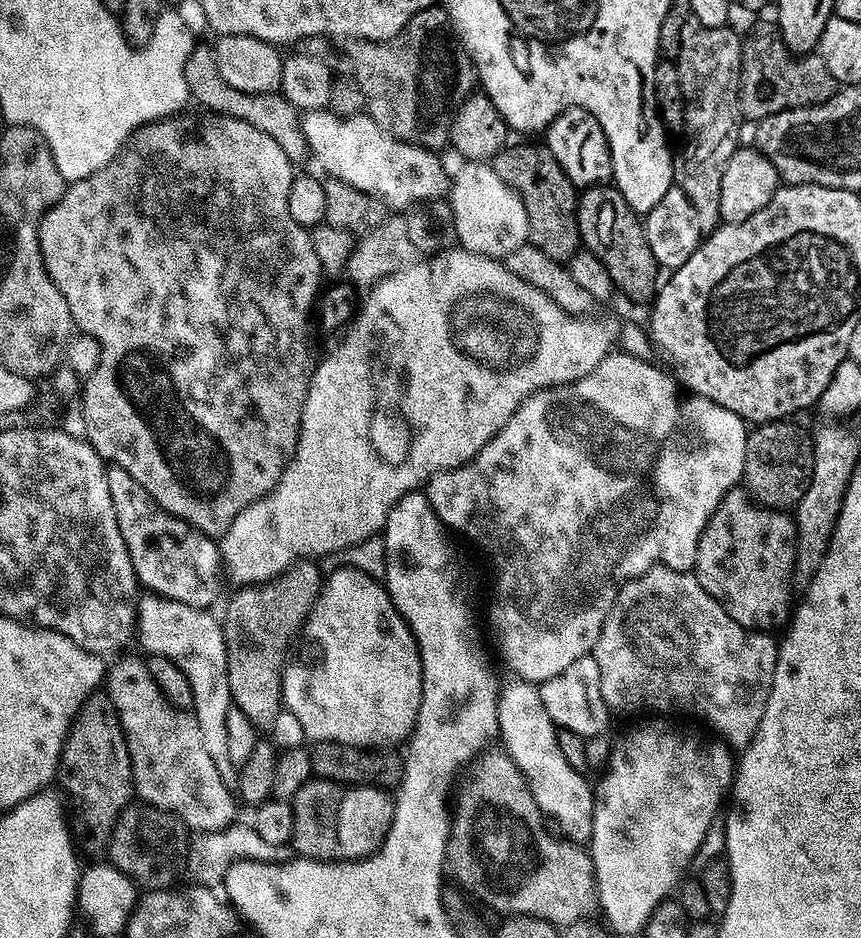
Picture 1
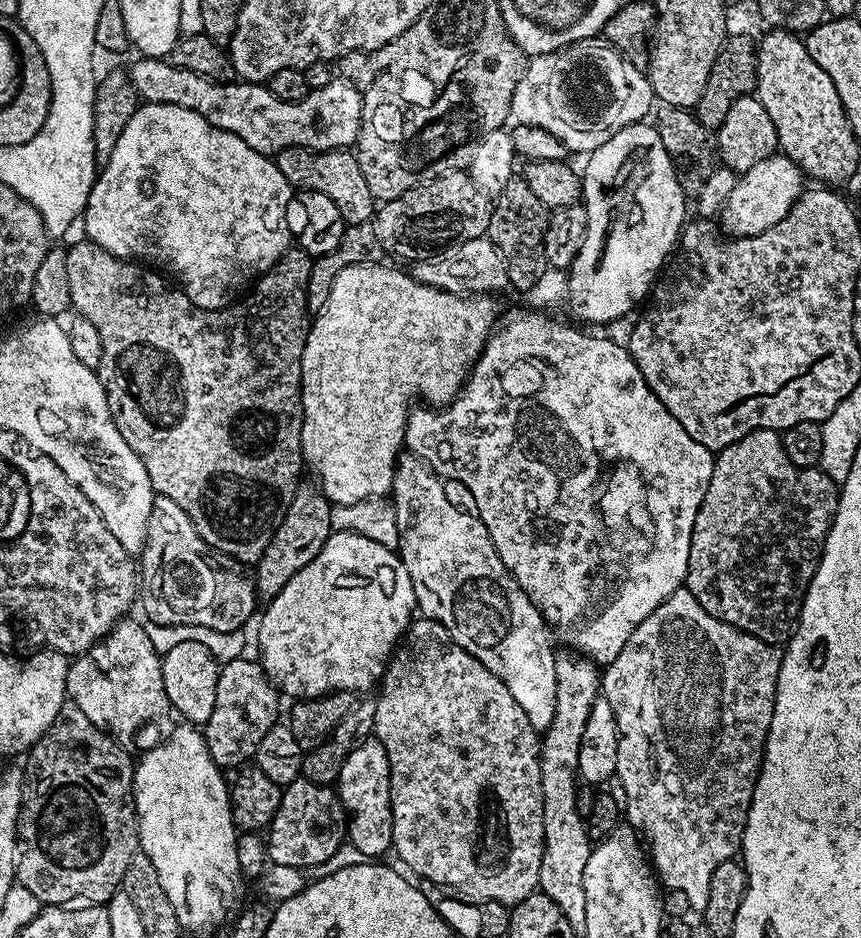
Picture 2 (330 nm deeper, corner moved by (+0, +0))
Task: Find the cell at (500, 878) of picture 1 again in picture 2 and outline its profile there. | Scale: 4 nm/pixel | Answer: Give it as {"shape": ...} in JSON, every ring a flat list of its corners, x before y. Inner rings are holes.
{"shape":[[427,618,413,619,408,625,408,631,402,637,402,643,392,653,392,659,388,661,388,668,384,672,384,678,379,685,378,693,375,697,376,713,374,714,374,726,376,727,374,736,380,741,381,746,386,750,386,758,390,766,390,802,392,803,392,848,394,852,400,855,400,860,405,864,403,867,409,873,417,872,420,876,425,876,428,880,433,880,436,884,449,884,452,888,457,888,461,892,461,897,467,898,472,902,483,902,485,900,493,900,505,906,514,906,522,898,526,898,531,892,537,891,540,882,540,867,542,866,542,854,544,853,544,799,542,798,542,774,540,773,540,746,541,737,534,730,534,726,530,726,530,718,526,718,526,710,522,710,522,706,518,706,518,702,514,702,514,694,510,694,510,690,506,690,506,686,501,680,495,676,490,670,486,670,486,666,482,666,482,662,478,662,478,658,474,658,474,654,470,654,466,650,462,650,462,646,458,646,458,642,454,642,454,638,450,638,450,634,446,630,446,626,442,626,437,620]]}

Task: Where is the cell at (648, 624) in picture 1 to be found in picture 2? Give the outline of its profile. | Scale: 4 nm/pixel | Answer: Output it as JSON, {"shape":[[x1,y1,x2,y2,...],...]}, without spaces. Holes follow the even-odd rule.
{"shape":[[681,586,637,626,634,634,630,634,626,646,622,646,619,654,603,669,602,696,610,702,616,719,618,733,616,776,622,780,623,789,626,790,627,823,646,841,650,863,659,883,665,889,682,890,682,894,690,898,690,909,693,913,702,914,706,910,706,898,710,895,710,877,714,875,714,869,722,866,722,862,733,859,741,851,750,802,754,798,754,786,760,776,764,748,768,745,770,722,774,718,776,683,781,659,782,652,779,647,714,618,701,606,698,598,694,598,694,594,688,591,687,587]]}

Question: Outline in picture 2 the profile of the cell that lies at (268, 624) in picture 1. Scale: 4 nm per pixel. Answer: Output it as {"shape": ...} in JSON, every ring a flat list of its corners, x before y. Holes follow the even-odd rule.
{"shape":[[304,482,297,488,296,497,290,502,278,530,274,530,262,558,254,566,256,595,261,601,274,599,282,586,286,586,286,582,290,582,290,578,294,578,294,574,298,574,298,570,302,570,302,566,310,563,318,550,326,546,328,537,333,533,330,526,331,509,332,504,315,483]]}

